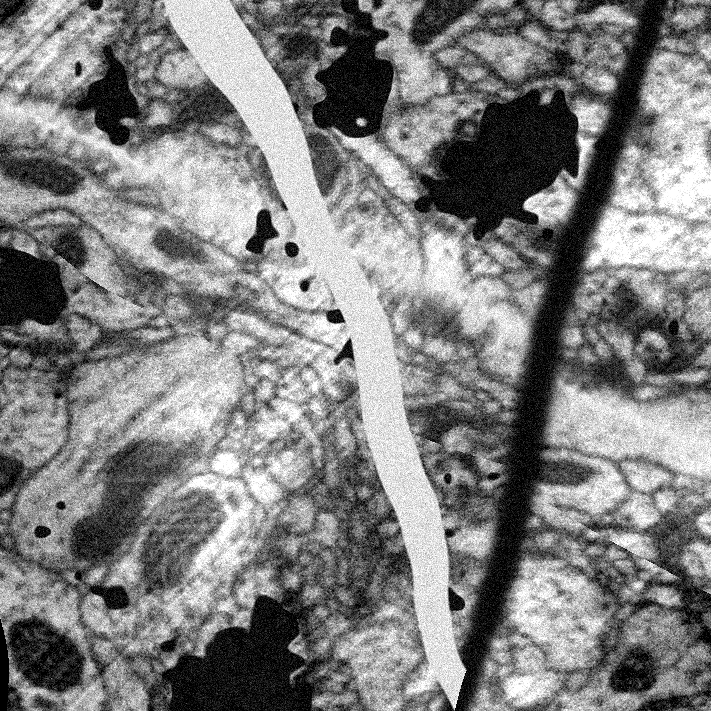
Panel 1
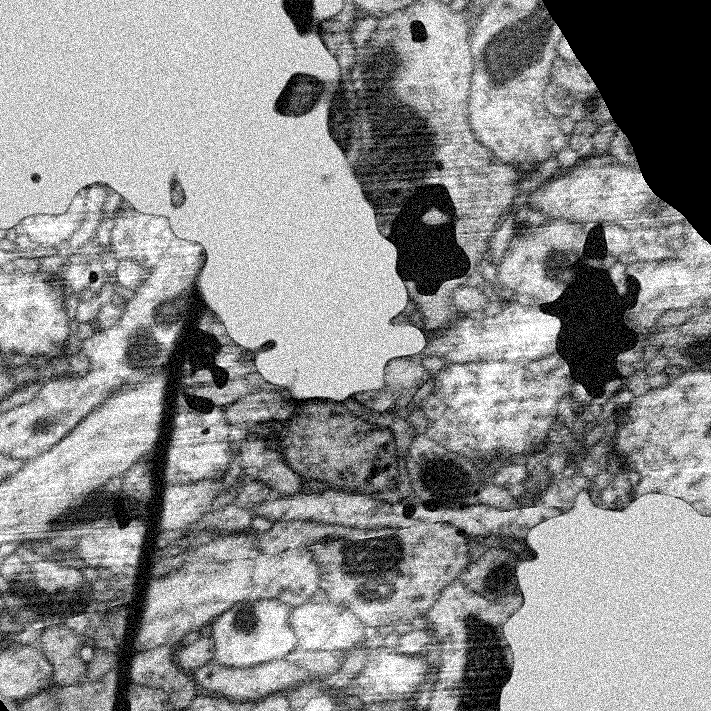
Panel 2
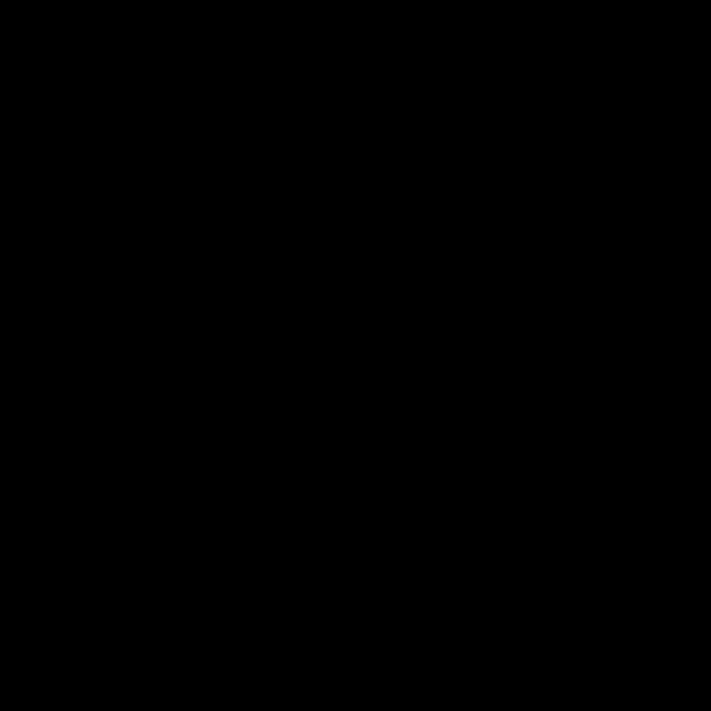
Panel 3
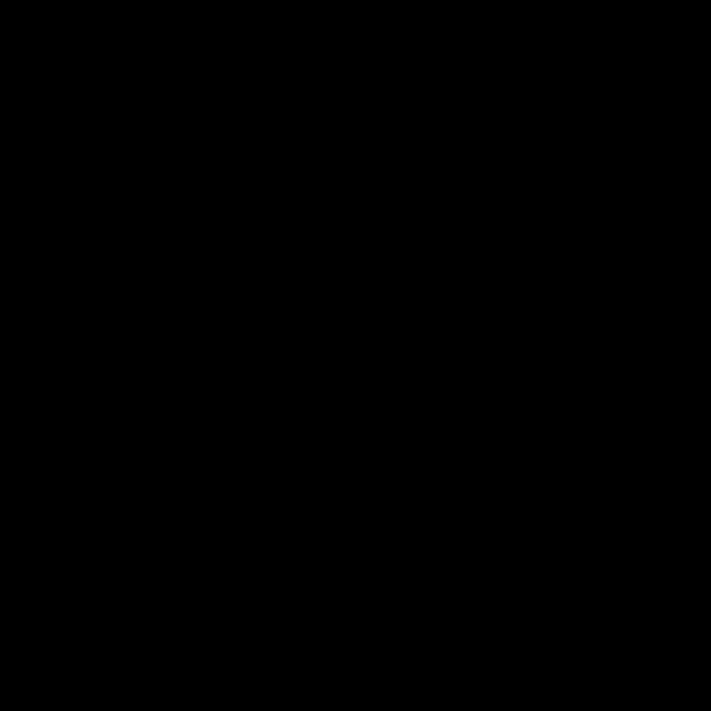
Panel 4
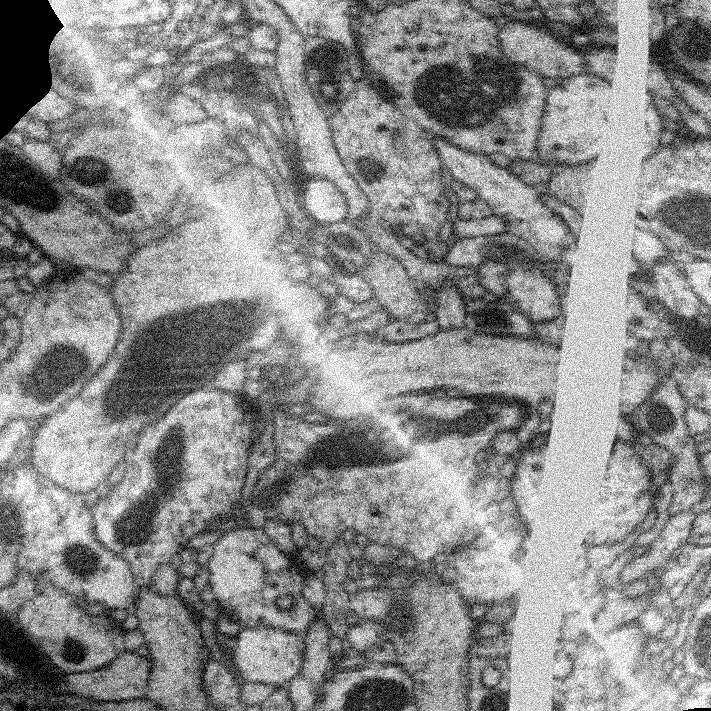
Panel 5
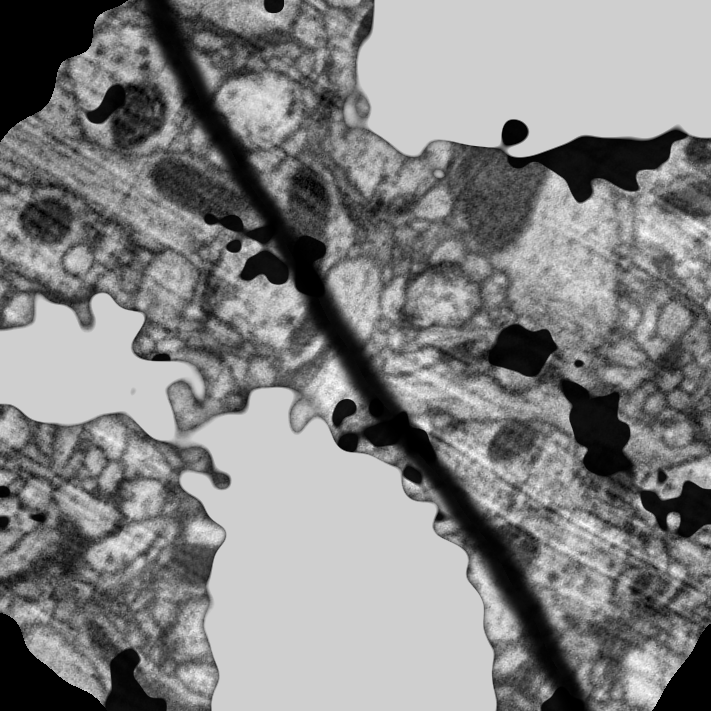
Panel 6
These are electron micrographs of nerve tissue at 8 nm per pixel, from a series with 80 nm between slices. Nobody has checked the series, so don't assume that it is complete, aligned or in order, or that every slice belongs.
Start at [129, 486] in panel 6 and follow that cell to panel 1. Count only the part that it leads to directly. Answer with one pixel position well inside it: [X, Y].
[640, 513]

